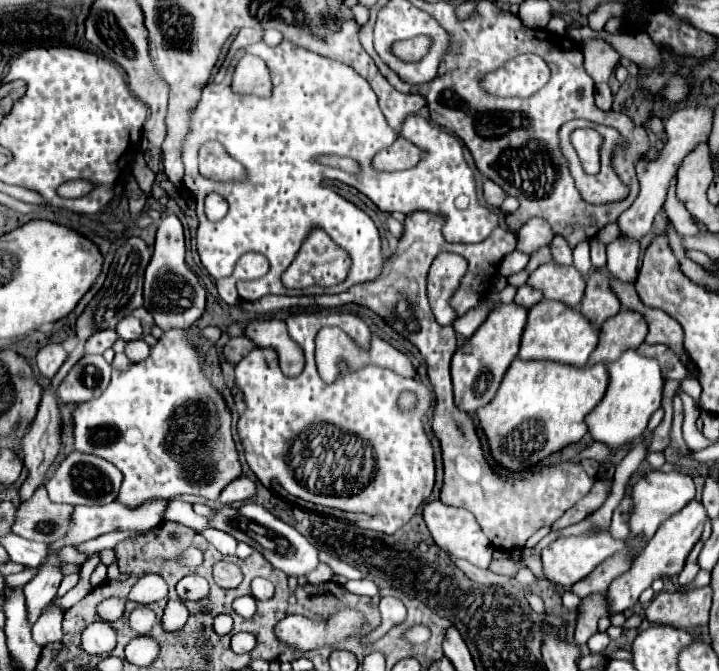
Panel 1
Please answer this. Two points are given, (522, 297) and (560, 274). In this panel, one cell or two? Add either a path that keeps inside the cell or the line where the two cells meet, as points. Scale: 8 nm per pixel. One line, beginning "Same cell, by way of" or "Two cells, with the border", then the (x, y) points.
Two cells, with the border (527, 284), (531, 285), (532, 287), (535, 287), (536, 289), (540, 289), (540, 291), (542, 291), (543, 293), (543, 298)

